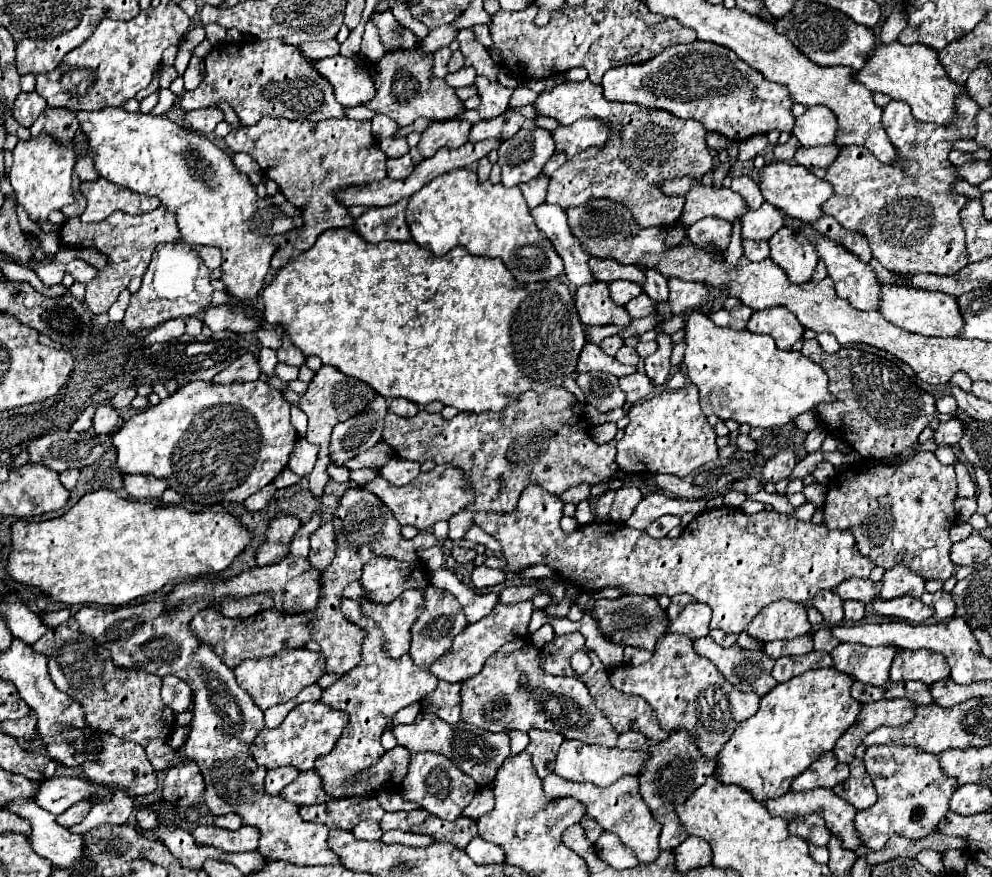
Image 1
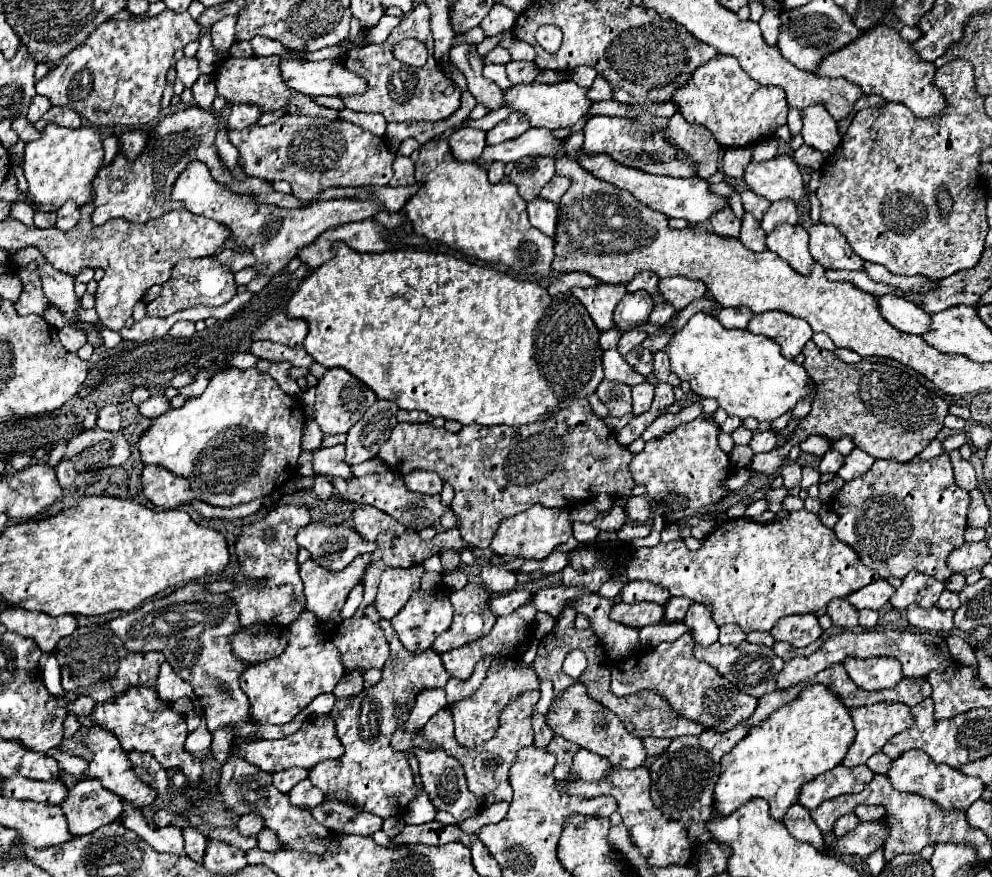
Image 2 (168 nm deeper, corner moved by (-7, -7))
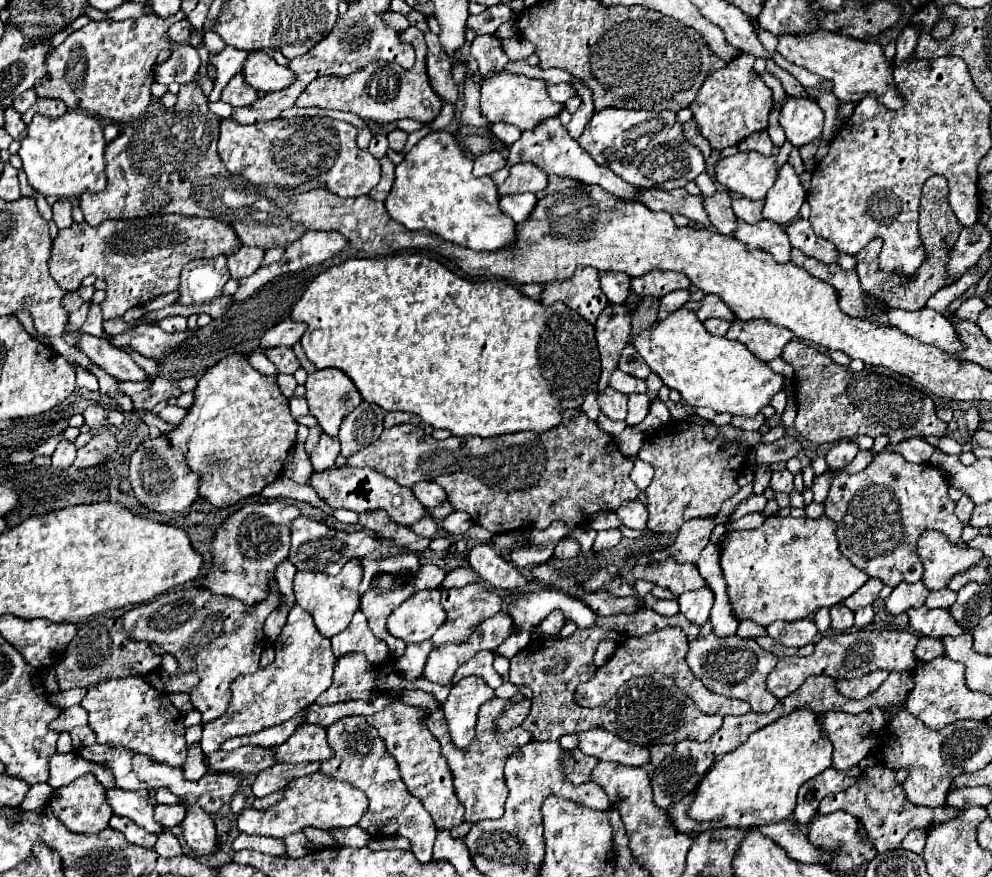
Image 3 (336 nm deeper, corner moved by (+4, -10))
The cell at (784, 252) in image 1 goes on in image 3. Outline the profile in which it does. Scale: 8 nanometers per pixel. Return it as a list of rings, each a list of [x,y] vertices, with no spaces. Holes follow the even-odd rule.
[[[739,220],[735,238],[741,240],[747,248],[763,248],[763,250],[771,252],[773,260],[779,264],[789,262],[789,254],[791,254],[789,238],[787,238],[785,230],[781,226],[777,226],[775,222],[759,220],[755,224],[747,224],[747,222]]]

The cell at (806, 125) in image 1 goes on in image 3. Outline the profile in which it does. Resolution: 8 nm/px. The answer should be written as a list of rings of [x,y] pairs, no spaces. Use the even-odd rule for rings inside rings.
[[[789,98],[781,108],[779,124],[797,148],[823,138],[823,110],[807,98]]]

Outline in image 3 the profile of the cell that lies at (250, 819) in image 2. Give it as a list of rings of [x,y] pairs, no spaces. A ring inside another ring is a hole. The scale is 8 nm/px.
[[[315,772],[305,778],[297,778],[289,782],[289,786],[285,788],[283,800],[275,804],[273,808],[265,812],[255,810],[255,808],[241,810],[237,818],[237,828],[245,834],[283,838],[283,836],[301,832],[301,828],[305,826],[315,826],[321,830],[349,828],[353,824],[359,824],[365,810],[367,810],[367,798],[361,790],[349,786],[347,782],[337,782],[337,780],[325,778],[321,772]]]

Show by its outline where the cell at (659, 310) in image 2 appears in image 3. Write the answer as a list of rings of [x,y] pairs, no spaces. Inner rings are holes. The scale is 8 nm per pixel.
[[[677,290],[677,292],[669,292],[669,294],[665,294],[663,298],[659,298],[657,320],[667,318],[671,312],[679,310],[687,300],[689,300],[689,290]]]

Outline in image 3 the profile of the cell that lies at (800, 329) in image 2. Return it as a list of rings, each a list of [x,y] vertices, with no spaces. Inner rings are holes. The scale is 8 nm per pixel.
[[[763,318],[747,320],[747,322],[735,320],[725,336],[729,340],[743,342],[763,362],[771,362],[771,360],[779,358],[783,348],[787,346],[787,342],[793,340],[791,330],[787,330],[783,326],[775,326]]]

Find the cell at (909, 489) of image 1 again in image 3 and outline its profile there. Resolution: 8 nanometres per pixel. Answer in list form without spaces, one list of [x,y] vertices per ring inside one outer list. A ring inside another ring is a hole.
[[[881,450],[871,464],[857,472],[857,474],[845,474],[843,470],[837,472],[837,476],[831,482],[829,496],[823,502],[825,504],[825,516],[837,524],[837,540],[841,554],[859,570],[863,570],[867,576],[881,580],[883,584],[895,588],[899,582],[919,582],[923,578],[923,564],[917,554],[917,538],[925,530],[939,530],[947,536],[951,544],[957,544],[961,540],[961,522],[955,516],[955,502],[947,498],[949,484],[933,466],[925,464],[911,464],[901,454]]]

